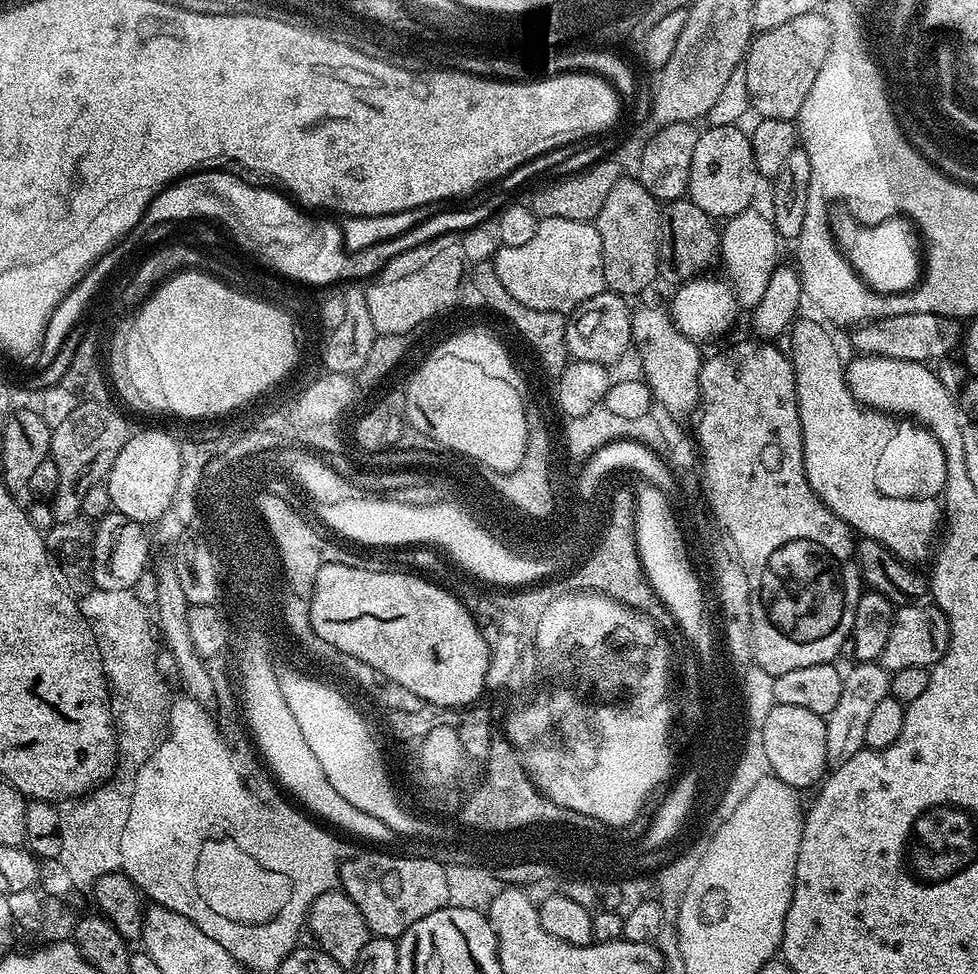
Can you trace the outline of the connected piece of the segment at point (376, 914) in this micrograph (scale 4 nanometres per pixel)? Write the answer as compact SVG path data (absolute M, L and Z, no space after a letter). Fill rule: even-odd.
M368 850L372 852L360 852L357 856L352 856L343 861L340 866L339 887L350 898L350 902L354 902L354 906L358 910L362 910L362 918L366 918L366 926L372 936L391 936L399 938L404 935L406 930L410 930L410 926L414 926L414 922L418 922L422 918L426 918L426 914L434 914L434 910L449 907L448 895L450 894L450 886L447 880L447 870L443 864L428 862L426 858L418 858L414 861L412 858L396 858L393 853L388 850Z

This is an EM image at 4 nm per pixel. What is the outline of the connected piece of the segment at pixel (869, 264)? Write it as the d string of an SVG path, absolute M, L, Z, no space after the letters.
M846 208L846 215L844 215L844 220L834 220L834 226L836 226L836 232L838 234L844 234L840 238L846 252L850 254L850 258L854 260L856 264L856 274L858 276L866 276L866 290L868 290L869 295L878 296L880 300L884 299L899 299L900 297L916 296L918 292L918 284L920 284L920 270L924 268L924 264L916 264L917 262L922 262L920 256L926 256L926 254L920 254L920 246L922 243L921 233L918 231L915 223L907 216L903 214L892 214L892 226L886 226L882 228L882 232L876 232L876 218L874 218L874 230L864 230L864 220L863 222L858 222L854 218L852 211Z

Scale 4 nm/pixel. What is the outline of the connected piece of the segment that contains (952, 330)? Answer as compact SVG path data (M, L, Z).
M933 312L914 314L894 314L890 318L870 320L851 329L852 344L862 356L881 356L882 358L902 358L906 362L928 364L939 362L953 355L952 351L962 344L962 324L954 316L943 316Z

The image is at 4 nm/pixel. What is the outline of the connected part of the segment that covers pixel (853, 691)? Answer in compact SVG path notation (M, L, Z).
M856 662L853 668L846 672L842 694L834 705L834 710L826 717L826 758L829 765L835 766L842 762L850 762L854 754L865 749L866 726L871 712L878 707L882 698L890 695L890 674L879 662Z

